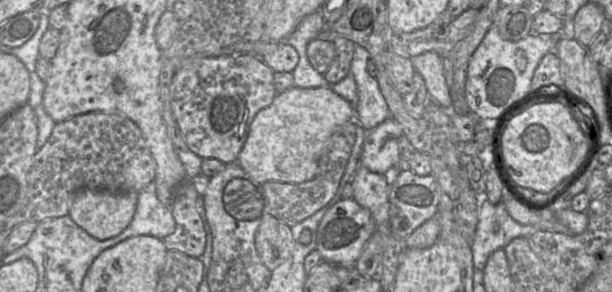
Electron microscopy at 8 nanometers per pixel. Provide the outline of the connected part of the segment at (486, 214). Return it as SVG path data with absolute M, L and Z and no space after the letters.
M486 200L480 209L471 245L474 268L483 271L494 251L504 249L515 238L530 237L536 232L537 228L515 221L502 201L492 204Z

